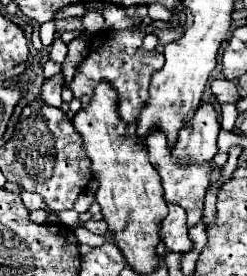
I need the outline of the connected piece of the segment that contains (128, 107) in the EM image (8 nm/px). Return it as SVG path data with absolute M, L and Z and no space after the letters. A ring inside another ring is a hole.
M139 27L115 31L105 29L97 33L91 41L91 53L85 57L85 61L79 65L79 71L75 73L73 83L69 85L77 99L81 99L83 107L89 103L93 89L101 79L107 79L119 93L119 111L123 121L135 123L139 113L143 111L145 103L149 101L149 83L151 75L163 67L163 55L159 51L147 51L143 49L143 37L147 33Z

